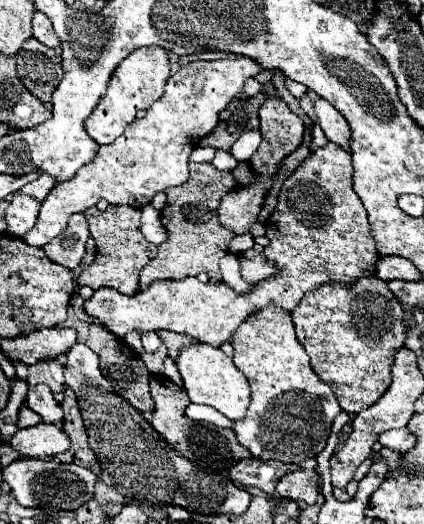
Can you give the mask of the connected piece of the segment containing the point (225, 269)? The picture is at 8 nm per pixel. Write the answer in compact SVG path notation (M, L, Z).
M227 252L227 254L219 260L219 266L221 266L221 278L223 278L223 282L231 284L231 288L235 288L237 292L245 292L247 288L249 288L249 290L253 288L253 284L247 284L247 282L239 276L237 254Z

